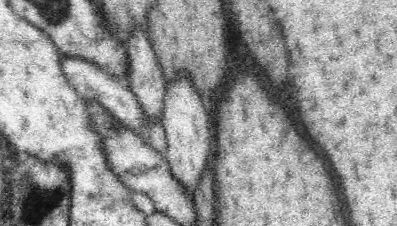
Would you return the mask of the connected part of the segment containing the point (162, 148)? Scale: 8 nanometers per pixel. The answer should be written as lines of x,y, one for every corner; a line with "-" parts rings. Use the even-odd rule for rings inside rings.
60,55
60,67
66,76
68,83
77,91
77,94
84,100
96,100
110,111
114,117
123,123
125,127
135,130
146,144
159,152
165,152
167,147
167,139
163,123
158,118
150,118
146,116
146,112
142,110
138,98
130,89
128,79
116,79
109,73
102,71
97,65
76,57
75,55

